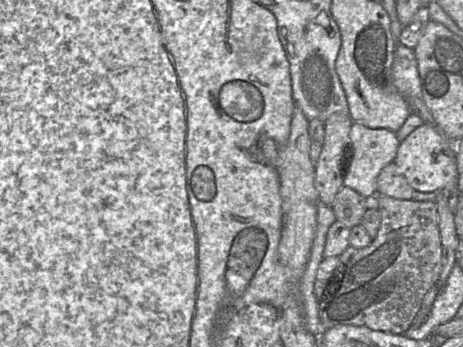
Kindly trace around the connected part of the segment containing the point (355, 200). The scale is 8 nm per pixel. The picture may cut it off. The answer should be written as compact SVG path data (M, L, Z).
M343 186L332 206L336 220L348 228L360 225L366 210L366 198L351 188Z

